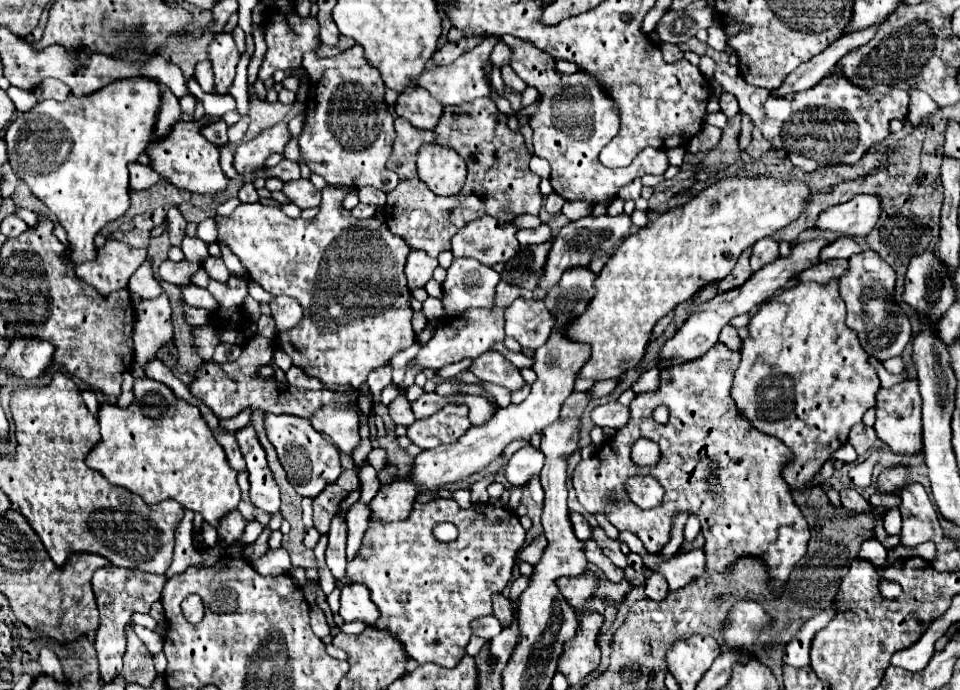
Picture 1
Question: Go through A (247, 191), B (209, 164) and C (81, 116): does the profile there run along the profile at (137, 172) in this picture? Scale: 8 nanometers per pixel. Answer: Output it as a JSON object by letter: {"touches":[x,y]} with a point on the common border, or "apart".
{"A":"apart","B":{"touches":[155,170]},"C":{"touches":[128,174]}}

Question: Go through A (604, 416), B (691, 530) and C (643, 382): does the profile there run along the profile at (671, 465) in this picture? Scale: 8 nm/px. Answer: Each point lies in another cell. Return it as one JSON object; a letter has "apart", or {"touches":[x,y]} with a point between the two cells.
{"A":{"touches":[628,421]},"B":{"touches":[698,519]},"C":{"touches":[656,389]}}

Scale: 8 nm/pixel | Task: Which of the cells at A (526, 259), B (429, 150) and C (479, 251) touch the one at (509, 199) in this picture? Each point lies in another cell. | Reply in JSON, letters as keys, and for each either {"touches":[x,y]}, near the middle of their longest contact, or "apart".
{"A":"apart","B":{"touches":[425,184]},"C":{"touches":[476,219]}}

